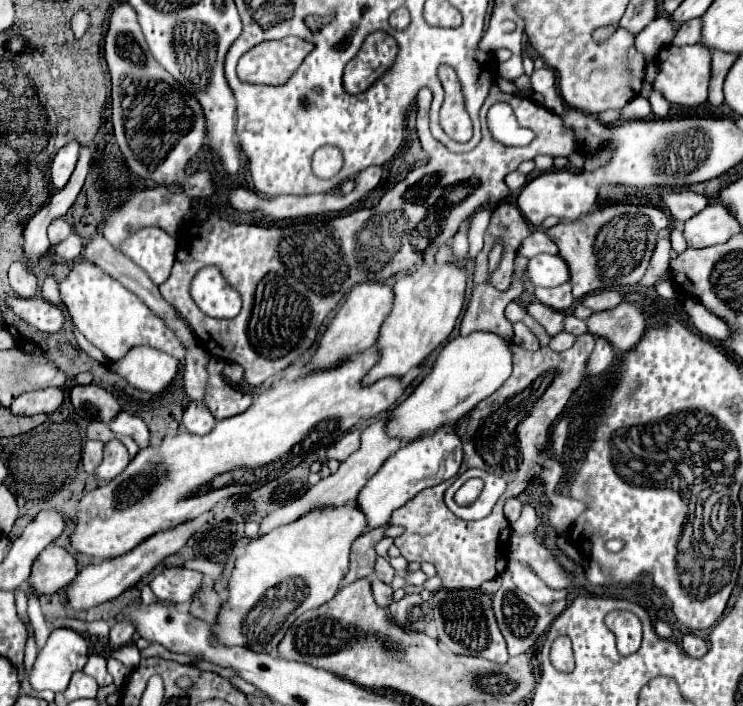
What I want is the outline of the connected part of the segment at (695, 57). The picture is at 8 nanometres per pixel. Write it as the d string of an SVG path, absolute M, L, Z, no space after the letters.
M687 45L687 47L665 47L659 51L659 69L661 73L653 81L653 87L659 89L669 103L697 107L707 103L709 79L711 79L711 51L707 47Z

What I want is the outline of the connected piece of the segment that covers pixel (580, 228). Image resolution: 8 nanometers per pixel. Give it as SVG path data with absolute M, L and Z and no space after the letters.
M609 205L599 207L595 213L577 221L559 223L547 229L547 235L559 247L559 257L563 257L569 267L569 283L573 287L575 299L581 299L597 289L639 283L649 267L657 233L669 227L669 223L669 217L657 207Z

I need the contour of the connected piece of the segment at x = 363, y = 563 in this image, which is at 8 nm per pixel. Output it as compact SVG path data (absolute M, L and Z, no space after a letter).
M389 523L371 529L363 535L359 535L351 547L351 567L349 573L345 575L345 583L353 583L361 577L371 577L373 575L373 565L375 565L375 543L385 537Z

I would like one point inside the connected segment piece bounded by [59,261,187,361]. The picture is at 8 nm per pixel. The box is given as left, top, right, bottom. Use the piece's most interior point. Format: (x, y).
(110, 316)

